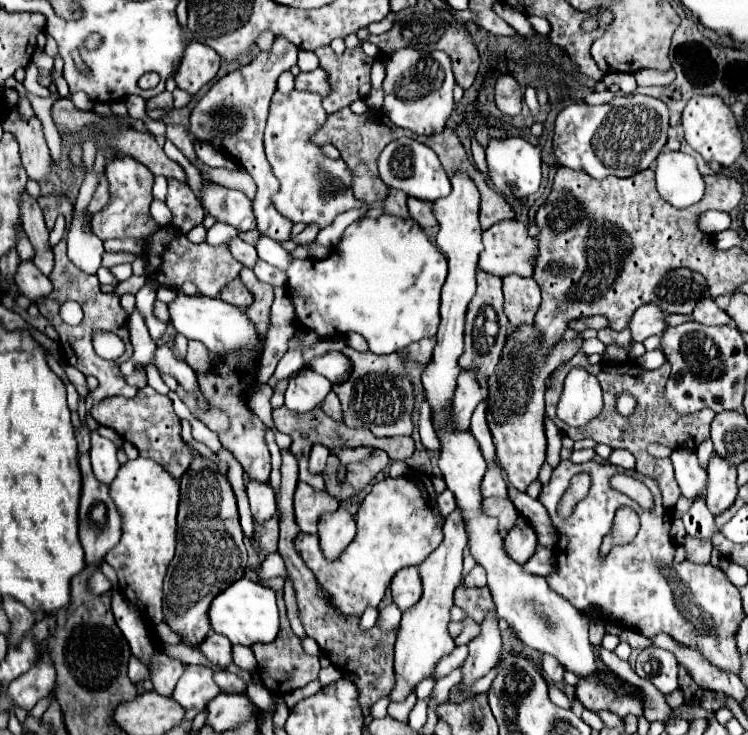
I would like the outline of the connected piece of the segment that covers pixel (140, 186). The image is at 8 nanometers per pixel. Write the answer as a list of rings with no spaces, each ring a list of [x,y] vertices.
[[[114,158],[106,164],[106,178],[110,182],[110,202],[108,206],[104,206],[104,210],[100,210],[94,218],[92,218],[92,232],[100,238],[100,240],[108,240],[108,238],[148,238],[152,234],[152,228],[156,228],[156,222],[150,218],[150,202],[152,202],[152,182],[154,176],[152,172],[142,166],[140,162],[136,162],[134,158]]]

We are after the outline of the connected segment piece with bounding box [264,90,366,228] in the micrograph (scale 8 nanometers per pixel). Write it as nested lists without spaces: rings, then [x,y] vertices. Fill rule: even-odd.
[[[294,90],[290,96],[284,96],[280,92],[276,92],[272,96],[272,104],[270,104],[270,116],[268,116],[268,124],[266,124],[266,136],[264,136],[264,146],[266,146],[266,158],[272,166],[274,176],[280,180],[280,190],[272,196],[274,206],[282,212],[282,216],[286,216],[288,220],[302,222],[302,224],[316,224],[318,228],[326,228],[334,222],[334,218],[342,212],[348,212],[352,208],[362,208],[366,204],[360,204],[360,200],[354,198],[352,194],[352,184],[350,184],[350,170],[344,164],[344,160],[330,160],[326,158],[320,148],[316,144],[312,144],[308,138],[324,124],[326,120],[326,112],[322,108],[322,96],[320,94],[312,94],[312,92],[298,92]]]

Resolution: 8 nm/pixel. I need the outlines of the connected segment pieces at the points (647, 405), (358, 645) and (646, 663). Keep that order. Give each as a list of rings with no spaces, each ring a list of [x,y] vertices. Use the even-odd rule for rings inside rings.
[[[576,354],[572,360],[568,360],[564,364],[562,370],[556,372],[556,380],[554,380],[554,390],[552,392],[546,392],[546,416],[552,418],[556,422],[556,426],[560,430],[564,430],[566,436],[570,436],[572,440],[582,440],[582,438],[592,438],[594,442],[598,444],[608,444],[610,448],[624,448],[624,450],[630,450],[636,459],[636,471],[642,472],[642,474],[652,474],[654,480],[660,480],[660,492],[662,496],[662,504],[666,510],[674,508],[680,496],[680,488],[676,484],[676,478],[674,478],[674,470],[672,470],[672,464],[670,460],[658,460],[654,456],[650,456],[646,452],[646,448],[650,444],[662,444],[662,446],[668,446],[668,448],[678,448],[678,446],[686,446],[688,448],[696,448],[700,442],[708,440],[710,438],[710,422],[714,418],[712,412],[696,412],[692,416],[688,416],[688,420],[684,416],[678,416],[674,412],[670,412],[668,408],[664,408],[658,400],[660,400],[660,392],[668,380],[668,374],[670,374],[670,364],[664,362],[658,370],[646,370],[646,368],[640,368],[640,364],[636,362],[622,362],[622,364],[598,364],[598,366],[590,366],[586,362],[586,354]],[[574,366],[582,366],[586,368],[588,372],[592,372],[600,384],[602,384],[602,390],[604,390],[604,408],[600,412],[598,418],[590,420],[586,428],[570,428],[568,424],[564,424],[562,420],[556,418],[556,406],[558,406],[558,400],[562,396],[562,386],[564,386],[564,378],[566,374],[570,372],[570,368]],[[622,390],[628,390],[630,394],[636,396],[638,400],[638,406],[636,406],[636,412],[628,418],[620,416],[616,410],[614,410],[614,400],[616,396],[622,392]]]
[[[282,450],[282,482],[280,482],[280,490],[278,490],[278,510],[280,510],[280,544],[278,544],[278,552],[284,558],[286,564],[286,572],[288,578],[294,586],[296,592],[296,604],[298,604],[298,616],[300,622],[306,630],[306,634],[310,638],[314,638],[320,646],[320,650],[324,652],[324,656],[328,656],[332,660],[332,664],[340,670],[348,670],[358,674],[356,686],[360,688],[360,704],[364,708],[364,712],[368,712],[372,708],[374,702],[378,702],[380,698],[388,696],[394,688],[394,670],[392,670],[392,646],[396,640],[396,630],[394,632],[380,632],[378,626],[370,628],[370,630],[360,630],[358,628],[358,618],[342,618],[336,616],[336,612],[330,612],[328,608],[328,600],[324,596],[324,592],[320,590],[314,574],[304,566],[302,558],[296,554],[294,550],[294,538],[300,532],[296,520],[294,520],[294,508],[292,508],[292,498],[294,498],[294,490],[298,484],[298,460],[290,450]]]
[[[656,646],[646,648],[640,652],[634,670],[640,678],[650,680],[664,696],[680,688],[680,684],[678,684],[678,662],[676,662],[672,652],[660,650]]]

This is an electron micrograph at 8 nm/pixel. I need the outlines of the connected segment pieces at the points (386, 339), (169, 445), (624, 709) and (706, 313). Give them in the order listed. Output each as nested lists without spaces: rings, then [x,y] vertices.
[[[396,216],[360,218],[352,222],[336,248],[326,260],[296,260],[278,242],[268,236],[260,236],[256,244],[258,258],[286,272],[286,284],[292,294],[296,320],[306,330],[316,332],[320,338],[332,338],[338,334],[356,332],[366,338],[370,352],[392,354],[410,346],[422,338],[434,336],[440,324],[440,288],[446,280],[446,258],[426,238],[422,228],[412,220]]]
[[[152,386],[140,388],[138,394],[130,400],[122,396],[104,398],[92,408],[90,414],[100,426],[108,426],[118,432],[124,440],[132,442],[138,448],[140,456],[152,458],[162,468],[166,468],[166,472],[170,472],[176,480],[188,470],[188,464],[194,460],[190,448],[180,436],[180,418],[174,414],[170,398],[158,394]]]
[[[580,678],[578,688],[576,688],[576,696],[584,704],[584,708],[588,708],[592,712],[608,710],[608,712],[618,714],[622,718],[626,718],[628,714],[634,714],[634,716],[642,714],[640,700],[634,700],[632,696],[626,696],[626,694],[618,694],[612,690],[612,686],[608,686],[608,688],[598,686],[588,678]]]
[[[712,298],[700,300],[700,304],[696,304],[696,308],[694,308],[692,318],[694,318],[696,322],[700,322],[700,324],[706,324],[706,326],[732,324],[730,316],[728,316],[724,310],[720,310],[720,308],[712,302]]]

